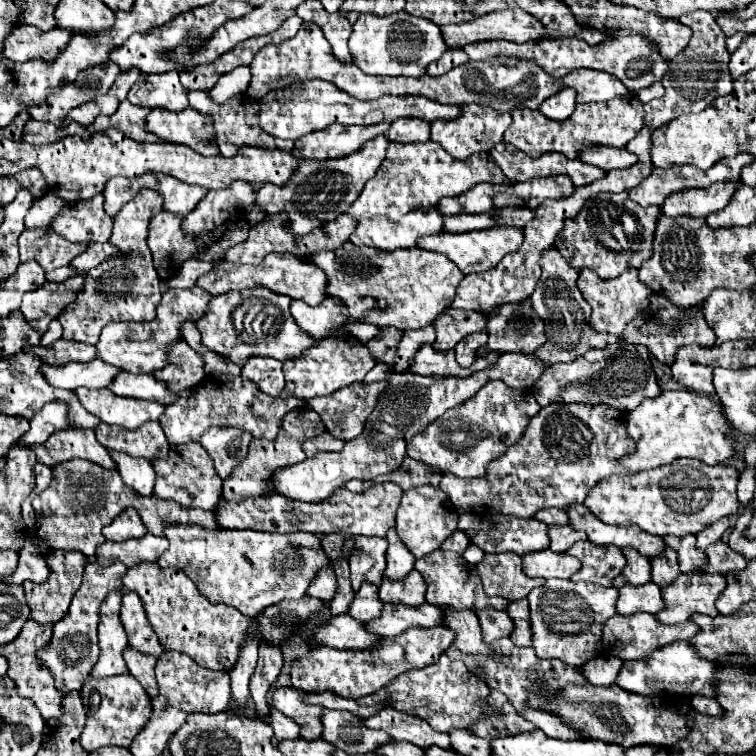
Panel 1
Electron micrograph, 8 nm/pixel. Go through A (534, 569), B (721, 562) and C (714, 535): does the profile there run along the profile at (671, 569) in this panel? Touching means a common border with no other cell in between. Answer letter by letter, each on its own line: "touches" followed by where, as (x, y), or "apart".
A: apart
B: apart
C: apart

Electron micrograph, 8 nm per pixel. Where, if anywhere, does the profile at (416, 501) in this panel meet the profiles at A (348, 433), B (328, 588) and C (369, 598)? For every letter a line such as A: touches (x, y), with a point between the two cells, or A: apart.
A: apart
B: apart
C: apart

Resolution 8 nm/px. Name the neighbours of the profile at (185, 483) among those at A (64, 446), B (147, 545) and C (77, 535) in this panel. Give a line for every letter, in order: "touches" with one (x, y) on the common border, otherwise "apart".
A: apart
B: apart
C: touches (181, 505)

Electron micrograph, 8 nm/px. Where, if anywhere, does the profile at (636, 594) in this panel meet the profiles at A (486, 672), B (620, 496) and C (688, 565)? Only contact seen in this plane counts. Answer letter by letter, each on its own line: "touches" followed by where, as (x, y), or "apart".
A: apart
B: apart
C: apart

